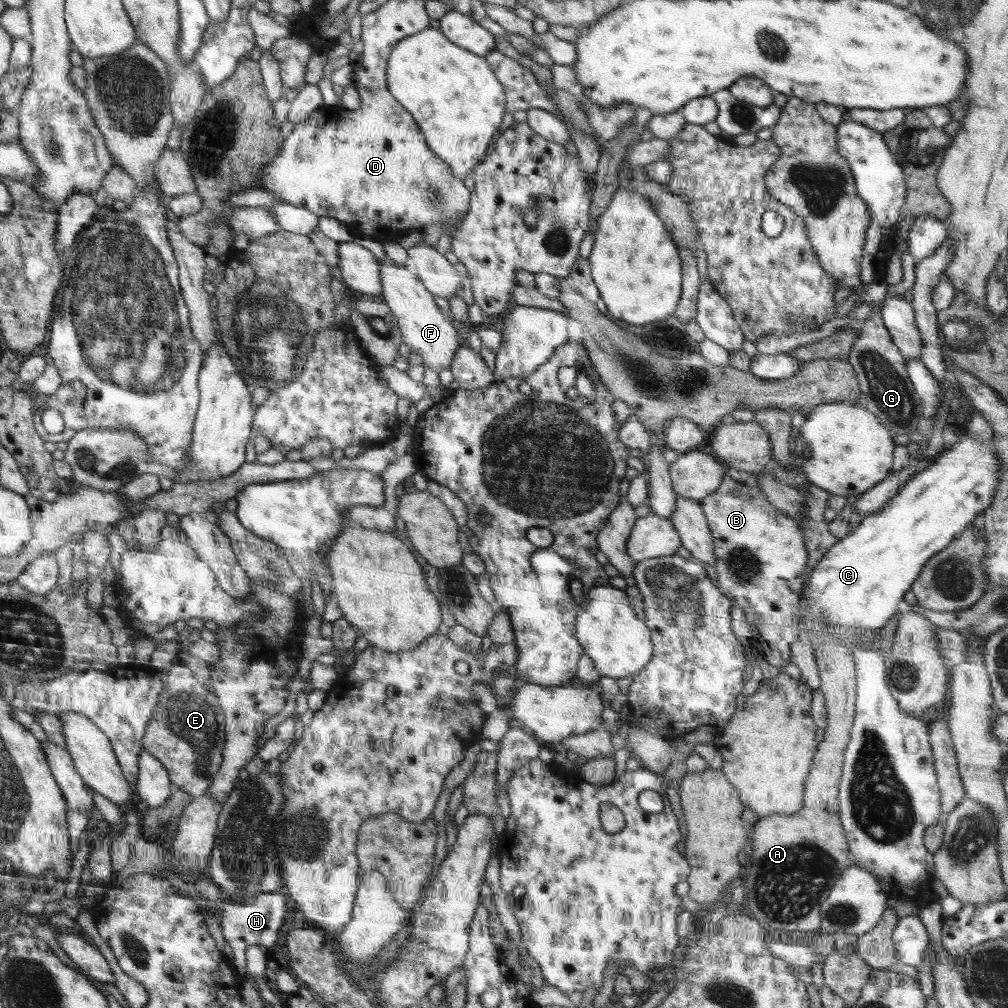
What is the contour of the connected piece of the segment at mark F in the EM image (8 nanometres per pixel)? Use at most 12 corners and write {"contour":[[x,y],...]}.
{"contour":[[378,261],[380,297],[424,370],[442,374],[456,328],[418,275]]}

